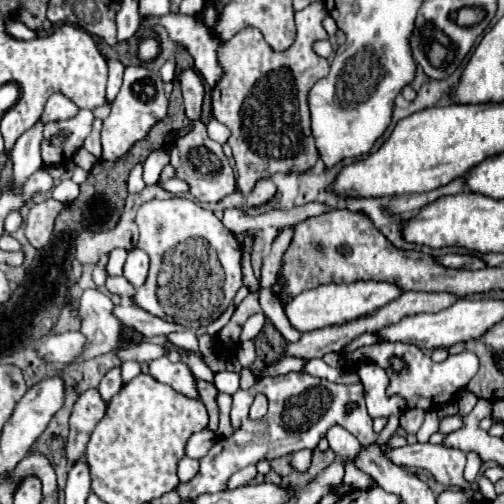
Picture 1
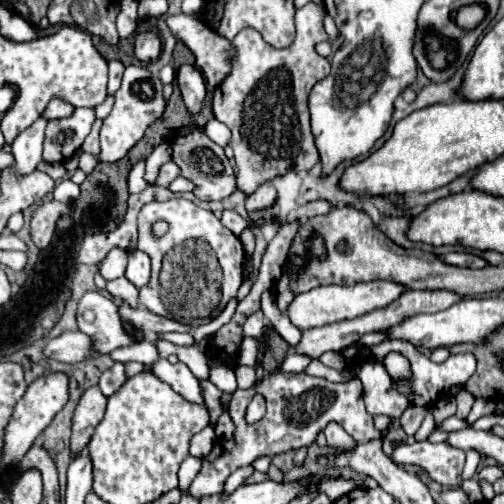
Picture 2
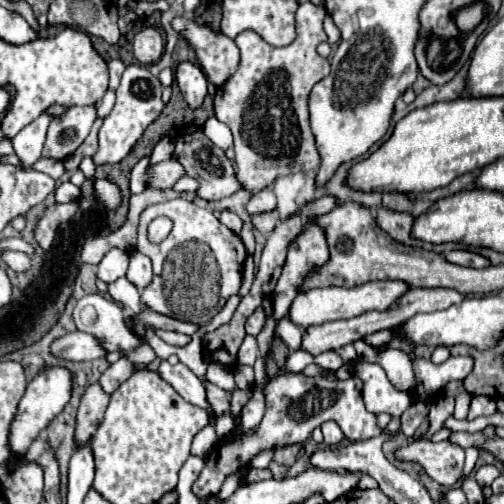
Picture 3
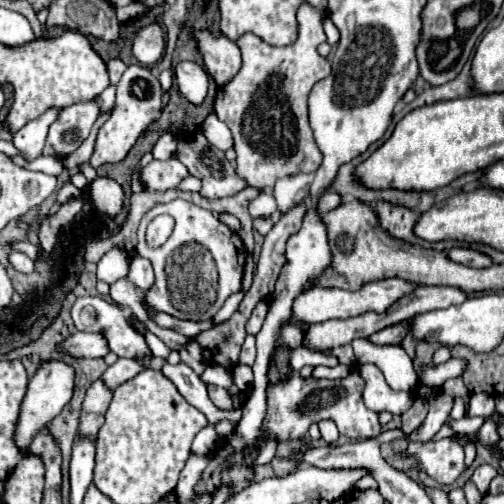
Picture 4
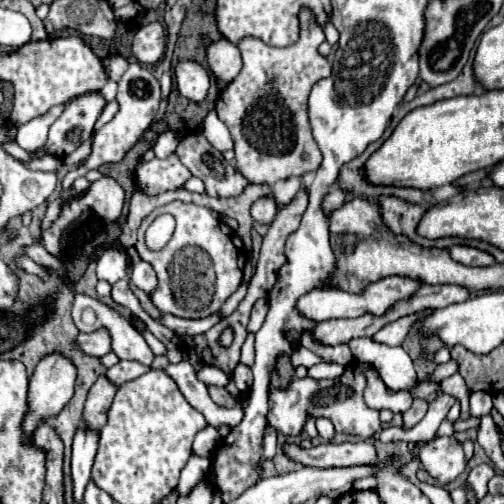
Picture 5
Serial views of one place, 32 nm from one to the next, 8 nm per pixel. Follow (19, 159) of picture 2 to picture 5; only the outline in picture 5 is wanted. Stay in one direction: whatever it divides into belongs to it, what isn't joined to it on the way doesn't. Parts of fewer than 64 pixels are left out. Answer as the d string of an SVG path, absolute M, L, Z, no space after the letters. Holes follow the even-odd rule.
M58 104L54 108L50 108L48 112L36 116L36 120L30 120L28 124L22 124L16 136L16 144L20 144L24 150L34 152L40 146L44 146L46 136L48 136L48 128L52 126L52 122L60 116L60 112L66 108L66 104Z

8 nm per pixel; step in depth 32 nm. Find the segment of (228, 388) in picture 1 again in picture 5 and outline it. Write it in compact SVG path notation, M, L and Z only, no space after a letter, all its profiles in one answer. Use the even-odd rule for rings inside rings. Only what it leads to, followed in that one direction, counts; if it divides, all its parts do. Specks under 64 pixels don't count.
M202 366L196 376L198 376L206 386L226 386L226 384L228 384L228 376L226 376L222 370L214 368L214 366Z

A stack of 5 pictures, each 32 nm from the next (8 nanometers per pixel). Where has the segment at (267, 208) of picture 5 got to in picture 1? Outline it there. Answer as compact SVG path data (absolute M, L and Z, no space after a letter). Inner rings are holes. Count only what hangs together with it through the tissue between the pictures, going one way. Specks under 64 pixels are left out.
M268 178L268 180L260 180L256 184L256 188L252 190L252 194L248 194L244 200L246 200L246 208L256 208L256 206L262 206L266 202L270 202L276 194L276 186L274 182Z

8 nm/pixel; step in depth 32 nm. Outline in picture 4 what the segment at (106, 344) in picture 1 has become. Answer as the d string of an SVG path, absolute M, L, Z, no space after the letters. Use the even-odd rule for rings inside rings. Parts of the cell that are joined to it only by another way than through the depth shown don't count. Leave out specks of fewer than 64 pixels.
M84 296L84 298L76 298L76 304L72 306L72 320L74 326L82 332L102 332L108 338L110 350L114 354L118 354L120 358L140 358L144 366L150 364L152 360L152 352L144 340L144 336L140 332L136 332L128 320L124 318L122 310L116 304L106 302L102 296Z

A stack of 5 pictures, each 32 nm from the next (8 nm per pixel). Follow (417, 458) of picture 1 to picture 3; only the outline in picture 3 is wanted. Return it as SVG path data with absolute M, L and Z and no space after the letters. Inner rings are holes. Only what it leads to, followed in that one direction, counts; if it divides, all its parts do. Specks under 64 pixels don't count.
M414 440L406 448L400 448L396 458L418 462L424 472L442 486L452 486L462 476L464 468L464 450L450 440Z

